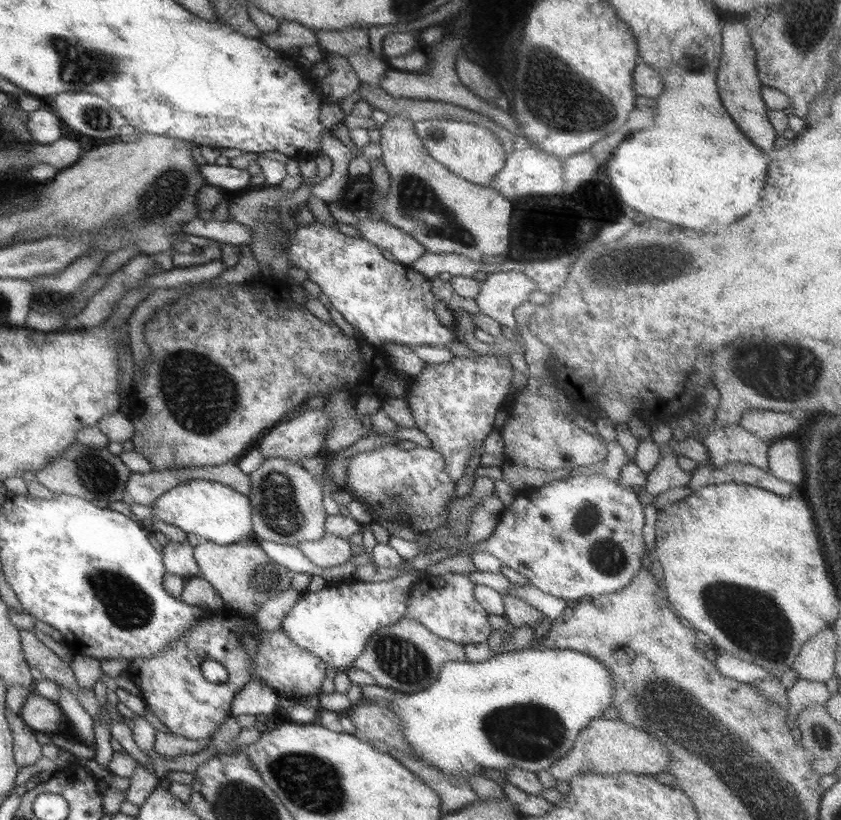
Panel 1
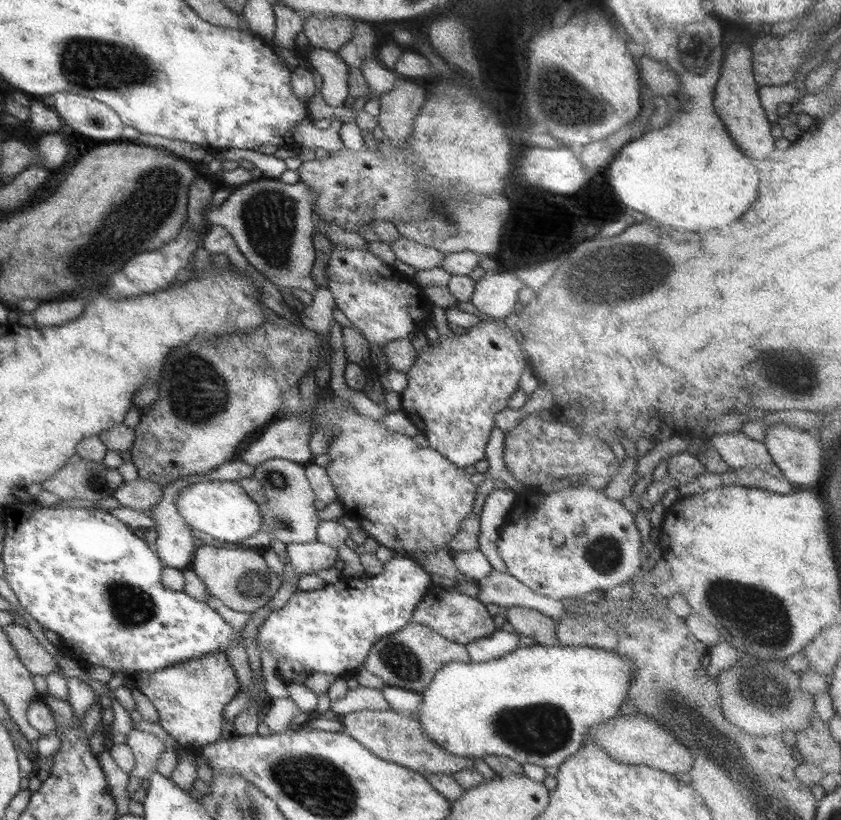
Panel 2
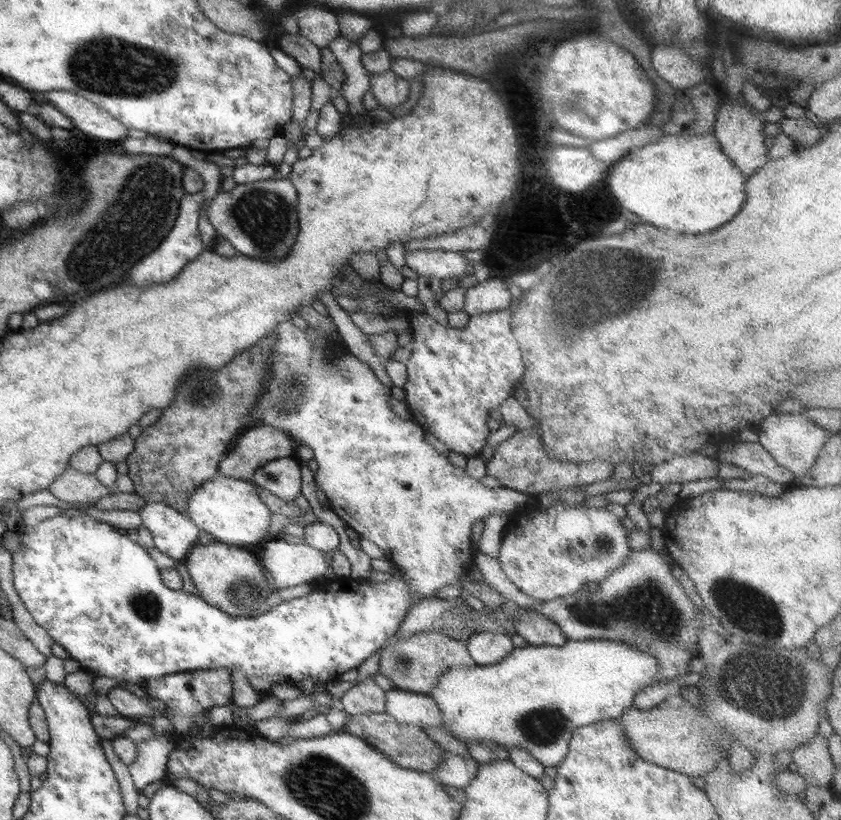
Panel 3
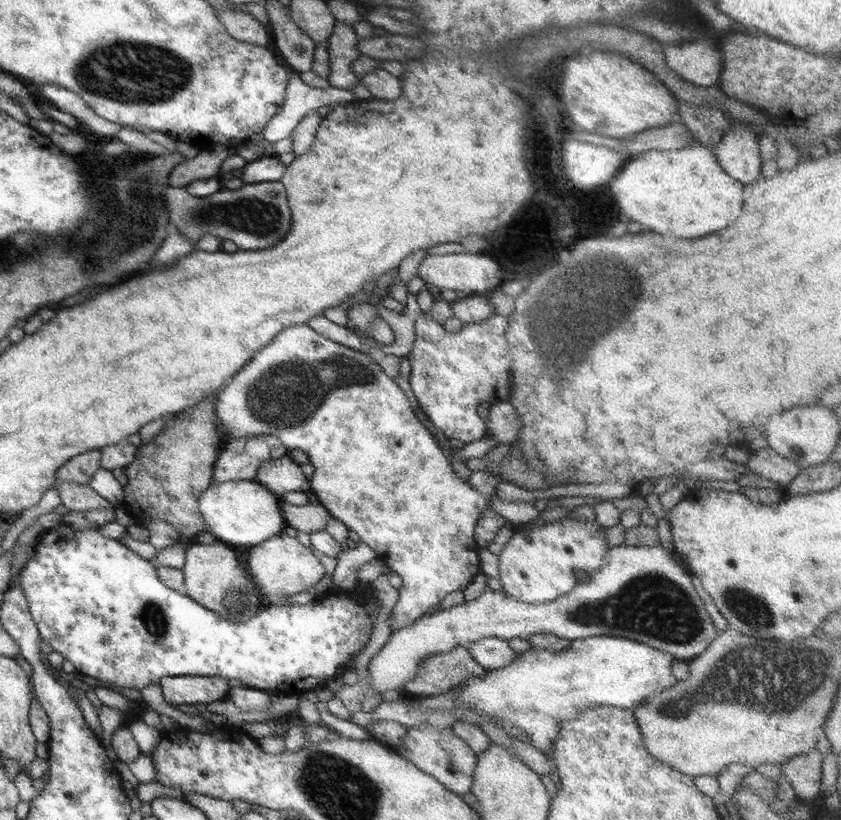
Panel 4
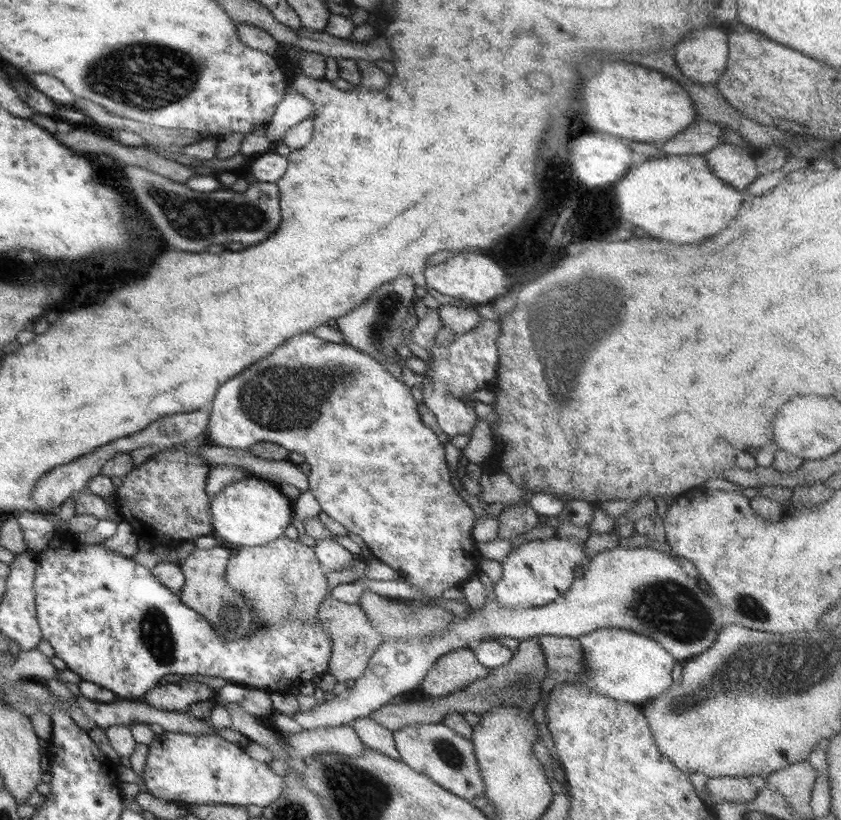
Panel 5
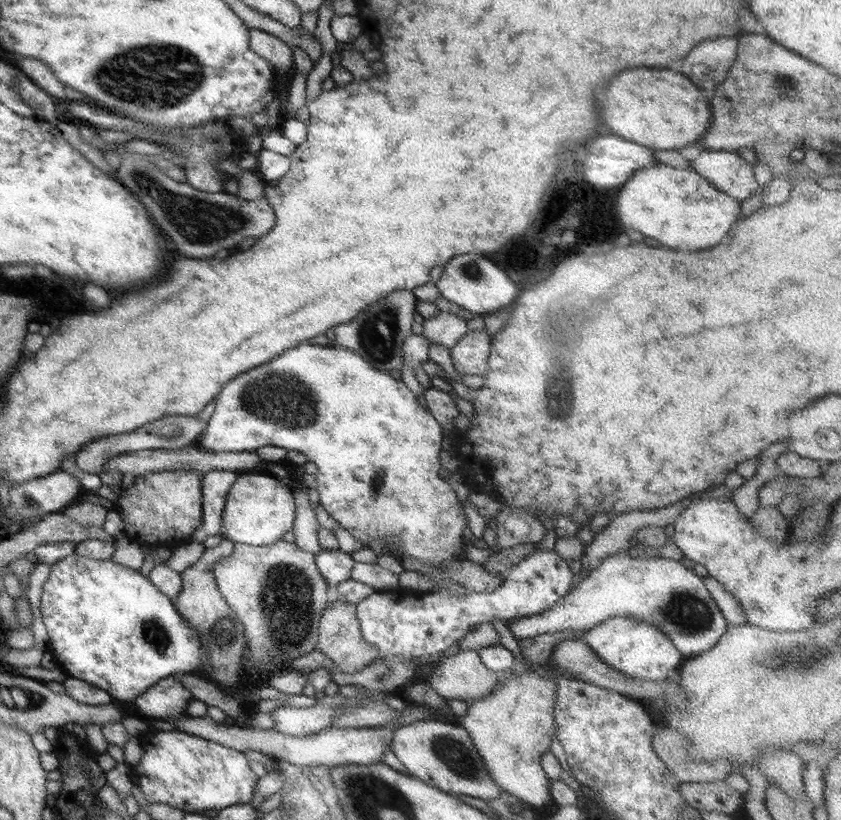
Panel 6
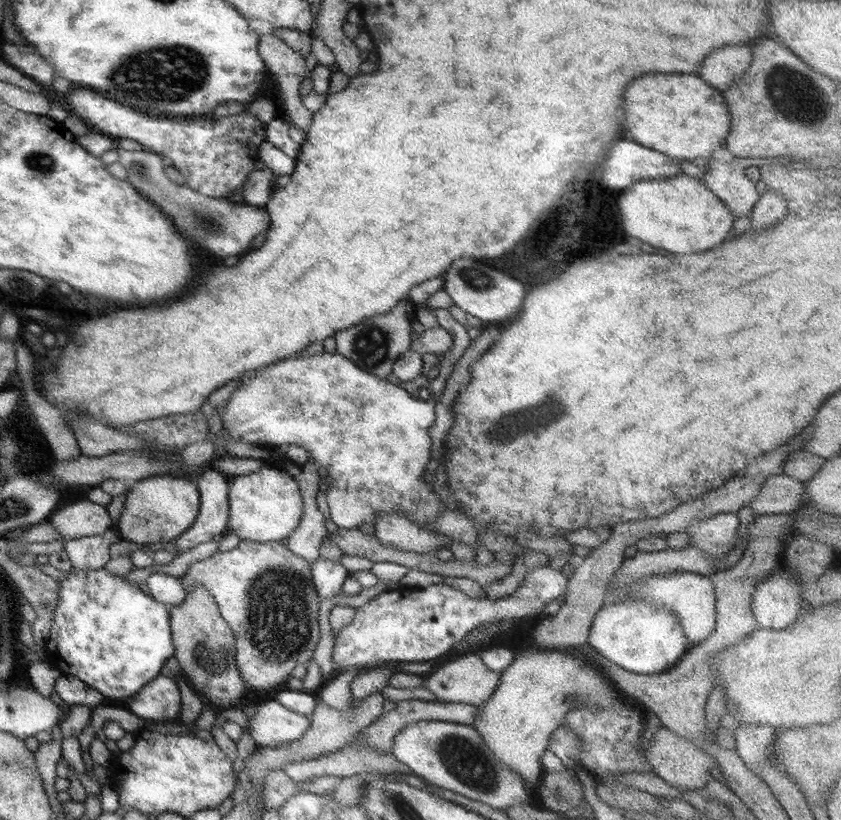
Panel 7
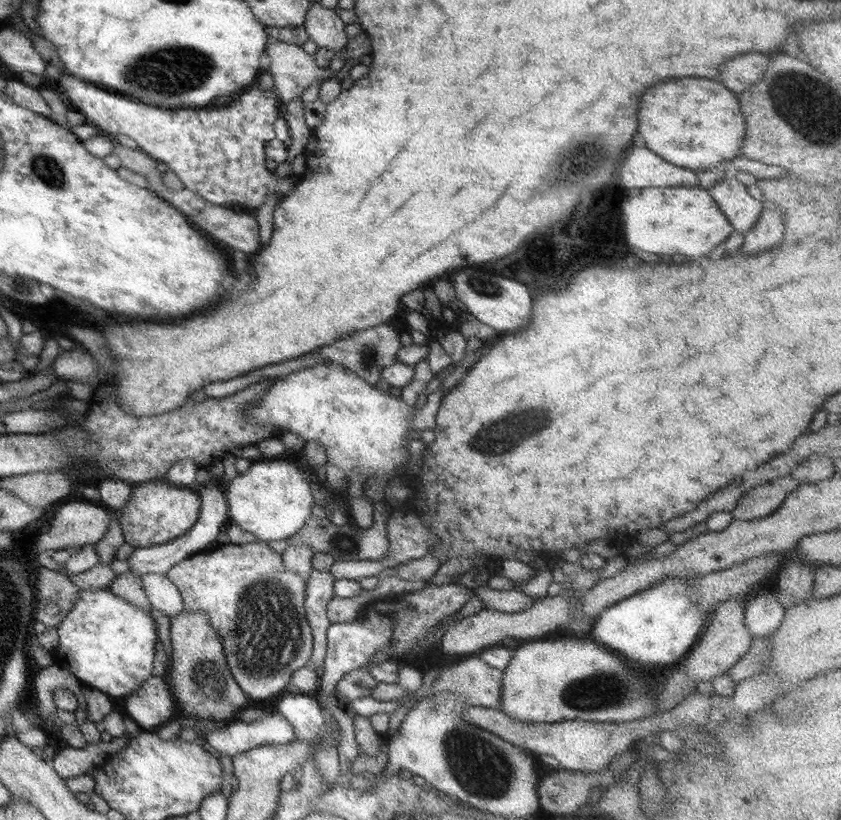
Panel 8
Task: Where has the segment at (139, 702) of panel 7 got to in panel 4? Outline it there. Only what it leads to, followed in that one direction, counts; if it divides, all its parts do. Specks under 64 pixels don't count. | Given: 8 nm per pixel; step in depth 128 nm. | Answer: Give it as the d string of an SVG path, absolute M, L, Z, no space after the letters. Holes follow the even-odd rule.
M170 676L160 678L158 682L162 692L162 698L171 704L171 707L179 704L210 703L224 700L229 687L227 679L218 676Z

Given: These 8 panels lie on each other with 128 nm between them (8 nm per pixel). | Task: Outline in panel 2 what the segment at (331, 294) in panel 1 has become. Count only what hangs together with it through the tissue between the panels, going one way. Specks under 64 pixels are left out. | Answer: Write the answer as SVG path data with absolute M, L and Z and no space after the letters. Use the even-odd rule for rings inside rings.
M334 244L334 249L327 262L324 273L320 273L321 284L329 289L336 302L336 308L351 322L353 328L357 328L369 346L382 347L390 340L400 338L413 338L413 332L422 331L424 324L429 321L432 303L423 295L421 287L414 281L413 276L403 275L385 263L381 263L375 255L368 250L343 249Z

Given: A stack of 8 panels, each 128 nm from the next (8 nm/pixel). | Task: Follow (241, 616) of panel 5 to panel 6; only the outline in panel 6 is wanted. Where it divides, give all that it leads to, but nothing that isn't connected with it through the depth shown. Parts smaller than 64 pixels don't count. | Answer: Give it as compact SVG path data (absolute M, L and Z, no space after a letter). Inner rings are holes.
M222 539L213 548L205 548L197 562L180 572L182 585L179 594L172 600L177 614L197 635L200 650L204 652L204 656L208 657L202 662L197 675L221 688L233 688L245 676L244 665L246 663L243 658L246 640L242 633L241 623L219 594L213 575L211 575L213 562L217 562L218 558L230 555L233 550L234 542L229 539Z

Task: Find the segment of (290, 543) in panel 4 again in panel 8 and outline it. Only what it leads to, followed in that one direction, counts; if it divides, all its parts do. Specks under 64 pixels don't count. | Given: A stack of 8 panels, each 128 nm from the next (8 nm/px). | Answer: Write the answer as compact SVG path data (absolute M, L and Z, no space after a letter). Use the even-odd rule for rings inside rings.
M265 542L217 544L211 550L181 560L165 575L179 591L182 612L189 614L200 610L206 616L220 640L229 674L249 698L263 700L284 690L290 683L291 674L307 666L312 653L312 638L303 606L305 578L285 570L281 555L271 551Z

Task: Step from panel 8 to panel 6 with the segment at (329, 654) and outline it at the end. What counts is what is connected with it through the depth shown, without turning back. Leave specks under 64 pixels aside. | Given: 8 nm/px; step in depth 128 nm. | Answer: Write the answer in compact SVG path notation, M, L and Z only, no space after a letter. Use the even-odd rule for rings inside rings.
M538 550L516 561L509 573L505 574L502 579L502 584L493 592L474 593L466 588L462 596L439 590L416 595L415 592L409 592L409 589L398 590L397 588L379 593L373 592L355 604L361 638L376 650L379 657L439 654L459 642L478 624L493 622L495 619L505 623L512 618L533 616L549 610L571 589L576 577L569 571L565 560L558 557L552 550Z

